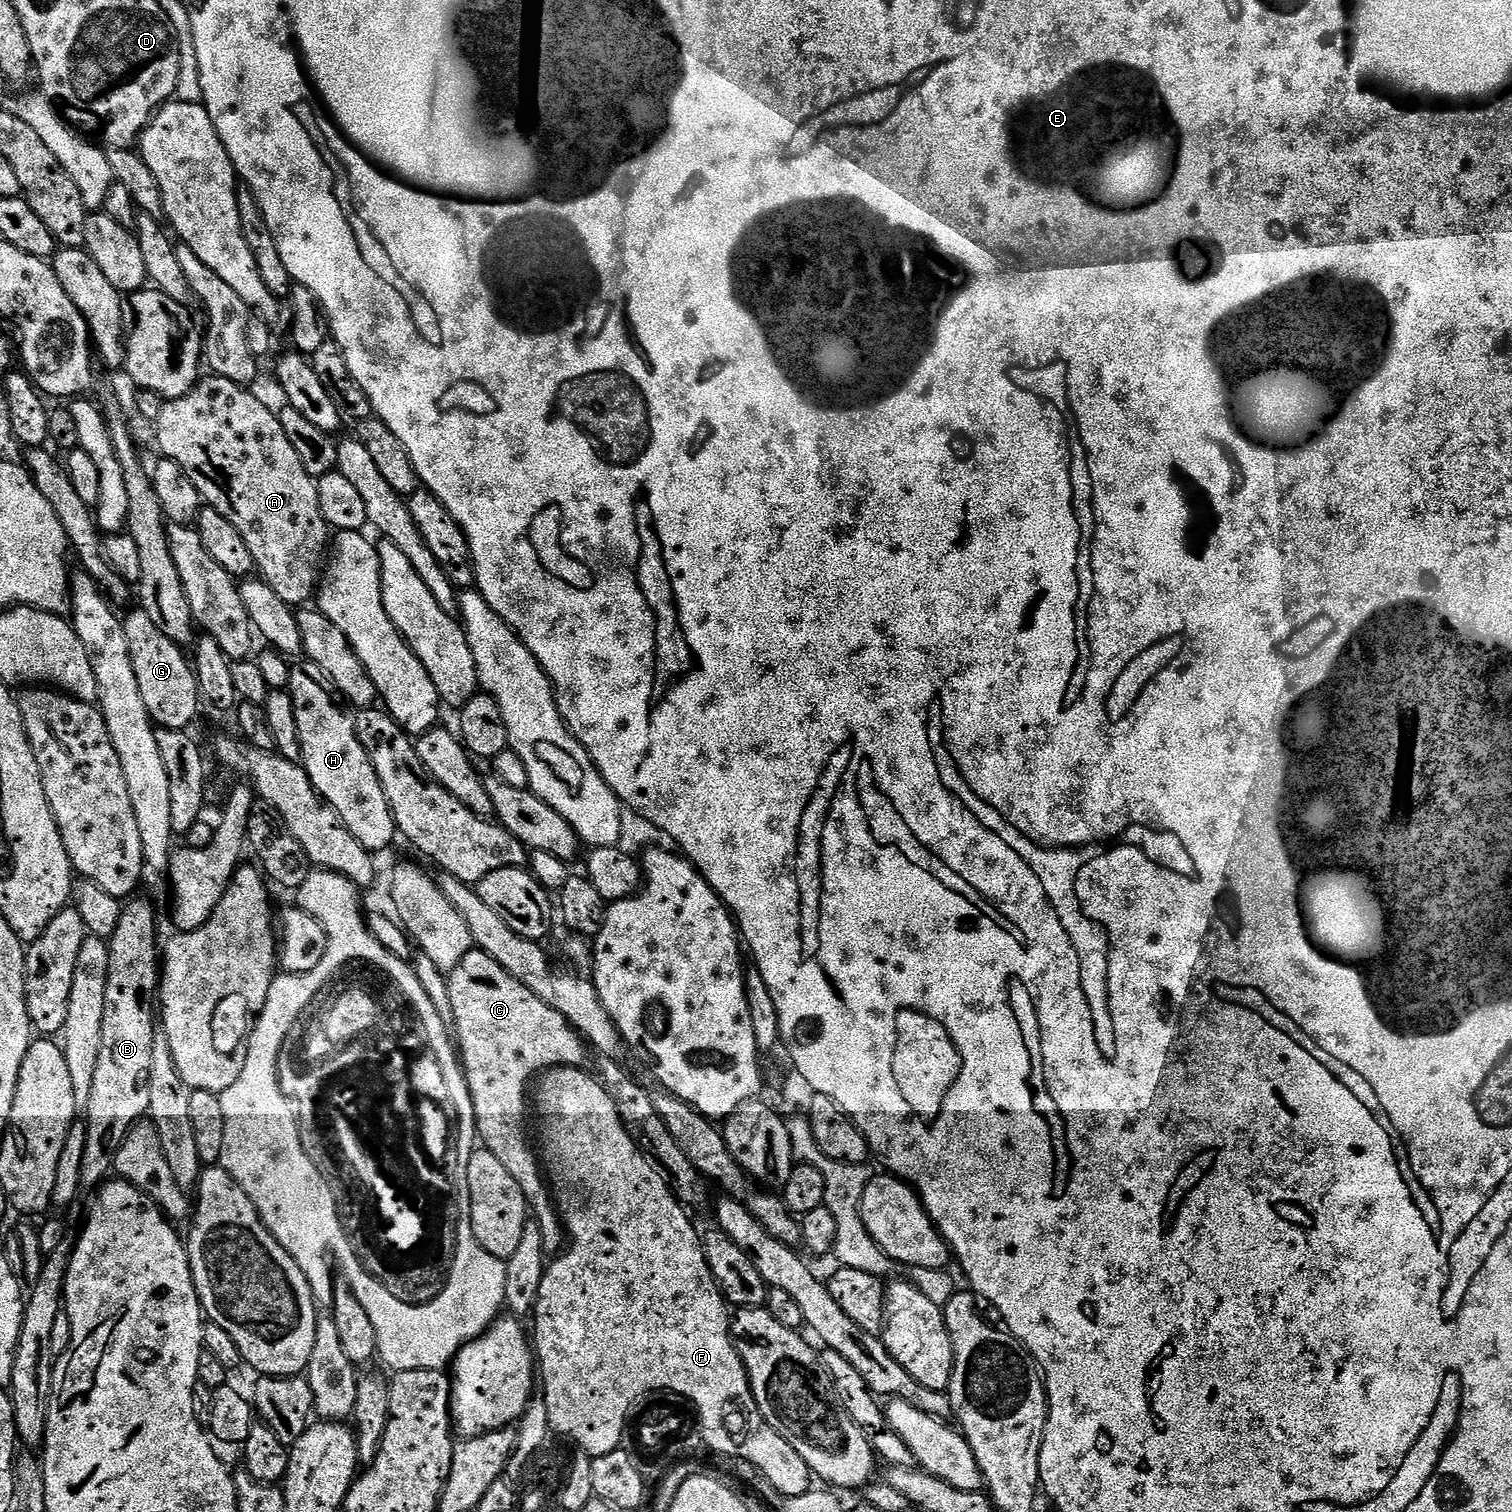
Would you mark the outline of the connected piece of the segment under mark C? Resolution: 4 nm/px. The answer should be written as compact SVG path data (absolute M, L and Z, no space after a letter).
M479 950L468 952L462 958L462 962L458 962L458 966L451 968L447 978L451 1019L456 1020L454 1040L458 1045L459 1061L464 1070L466 1096L467 1099L472 1099L470 1112L474 1117L475 1131L477 1133L480 1131L480 1136L484 1139L483 1147L492 1152L494 1158L498 1158L498 1162L506 1166L506 1170L510 1170L510 1178L514 1178L514 1182L518 1182L518 1186L529 1201L534 1202L535 1211L536 1208L540 1211L538 1219L543 1228L545 1241L549 1245L556 1244L560 1239L562 1241L565 1239L566 1232L558 1219L557 1209L548 1208L548 1200L544 1197L546 1184L542 1179L542 1164L533 1145L532 1148L528 1145L528 1132L524 1129L524 1107L527 1104L529 1107L530 1085L537 1074L550 1068L580 1066L585 1063L583 1060L586 1041L566 1018L562 1018L562 1014L558 1014L558 1010L546 1006L546 1002L542 1002L542 998L538 998L534 990L518 982L518 978L514 978L506 970L502 970L502 966L498 966L498 962L490 958L490 954Z

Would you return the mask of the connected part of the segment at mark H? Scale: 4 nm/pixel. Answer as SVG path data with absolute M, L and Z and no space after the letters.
M293 671L290 676L290 695L302 767L308 771L310 782L321 798L334 806L346 830L362 842L367 852L379 854L383 848L390 847L392 839L398 836L392 811L386 802L386 794L382 794L382 782L378 782L378 774L362 742L358 742L355 719L347 716L332 701L333 693L321 684L304 672Z

